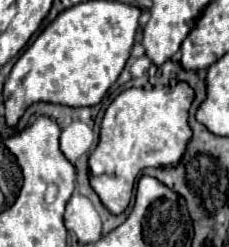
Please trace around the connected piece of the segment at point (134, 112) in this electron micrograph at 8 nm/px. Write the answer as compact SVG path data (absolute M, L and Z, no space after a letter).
M179 81L175 87L163 87L163 89L125 89L111 101L101 121L99 143L89 155L91 187L95 189L101 203L111 213L119 215L127 209L133 196L133 183L141 173L141 169L145 169L147 165L175 165L183 157L187 141L191 139L191 129L187 123L191 101L193 101L193 89L185 81Z

